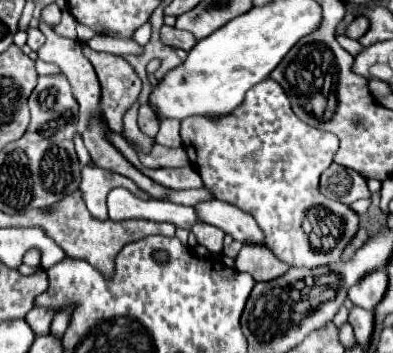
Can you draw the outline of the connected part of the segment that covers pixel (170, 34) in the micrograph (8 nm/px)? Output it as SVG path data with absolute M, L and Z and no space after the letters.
M163 24L163 28L161 28L161 42L167 44L167 46L173 46L173 48L189 50L189 48L193 48L195 38L191 36L191 32L185 32L185 30L179 30L175 26Z

